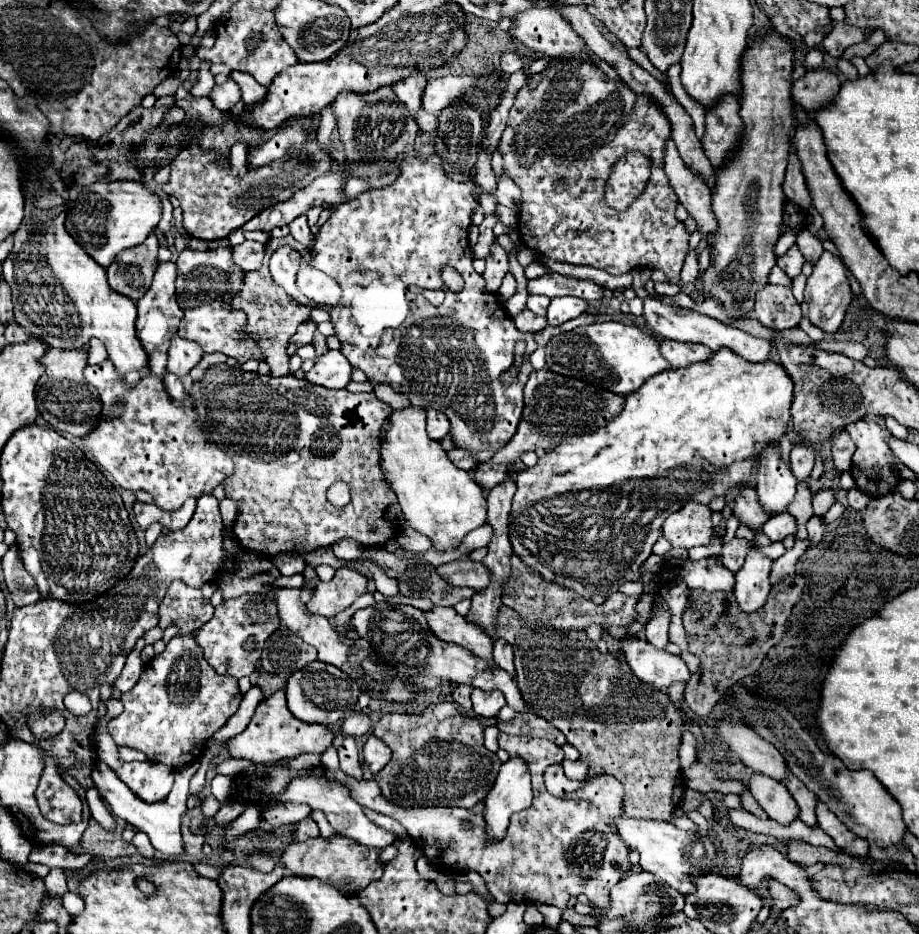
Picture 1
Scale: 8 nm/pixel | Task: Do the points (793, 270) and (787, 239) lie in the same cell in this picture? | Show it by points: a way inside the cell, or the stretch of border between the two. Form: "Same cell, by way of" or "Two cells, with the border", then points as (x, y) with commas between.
Two cells, with the border (776, 256), (784, 255), (794, 244), (796, 244)

